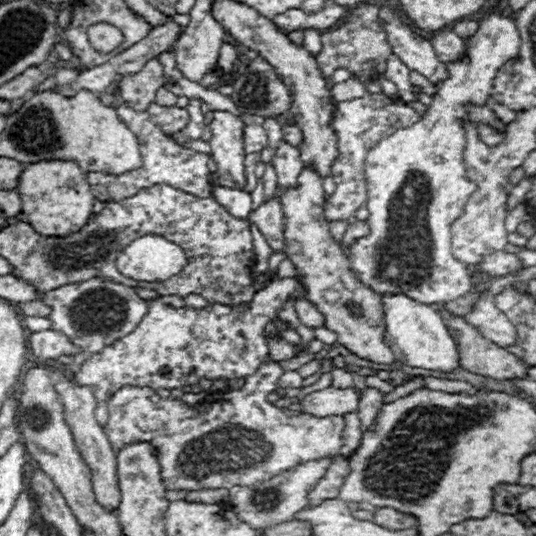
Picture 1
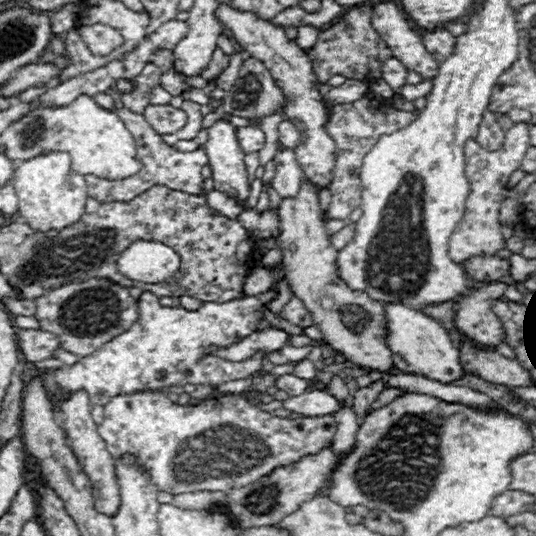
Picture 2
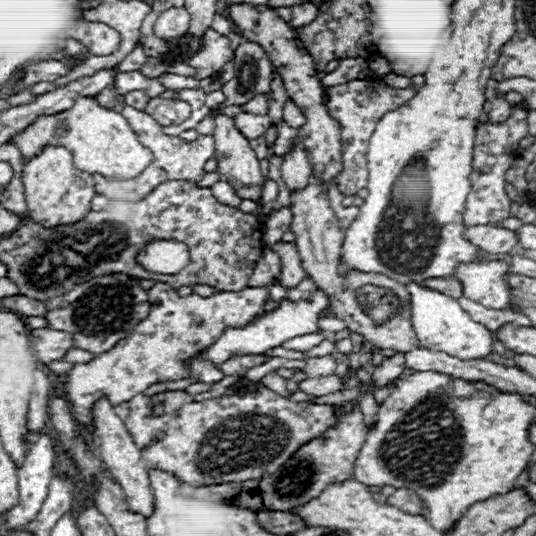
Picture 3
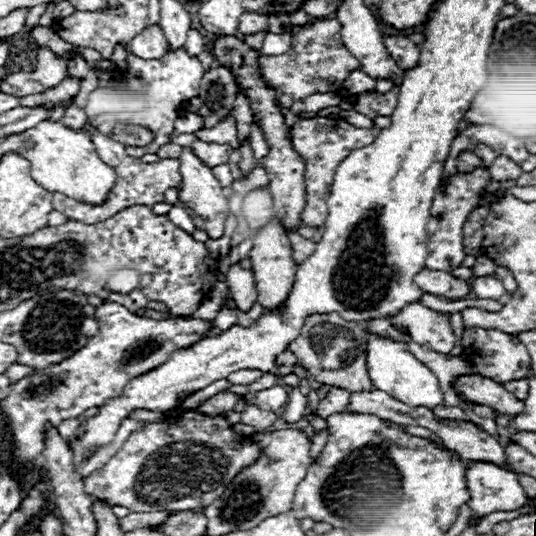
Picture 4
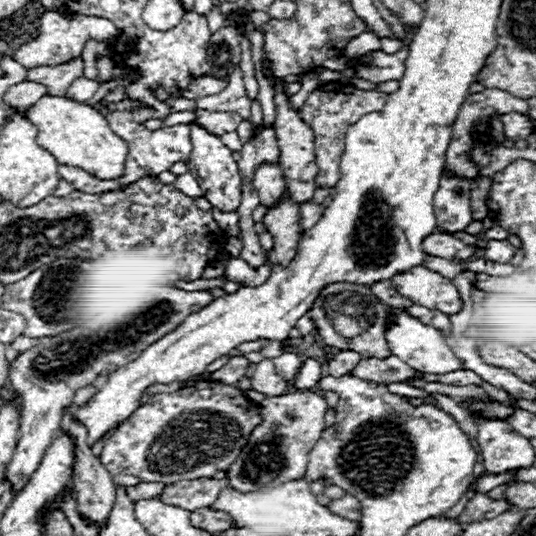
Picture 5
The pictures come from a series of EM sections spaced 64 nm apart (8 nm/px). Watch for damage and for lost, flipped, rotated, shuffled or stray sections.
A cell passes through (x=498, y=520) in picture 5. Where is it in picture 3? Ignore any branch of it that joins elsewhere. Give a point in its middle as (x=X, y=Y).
(x=527, y=532)

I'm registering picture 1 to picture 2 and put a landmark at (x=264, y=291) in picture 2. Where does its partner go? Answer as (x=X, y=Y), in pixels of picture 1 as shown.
(x=268, y=289)

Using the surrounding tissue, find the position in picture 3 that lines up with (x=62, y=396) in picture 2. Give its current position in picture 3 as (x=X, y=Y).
(x=84, y=395)

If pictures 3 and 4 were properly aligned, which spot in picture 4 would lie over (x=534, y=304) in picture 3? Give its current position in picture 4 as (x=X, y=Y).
(x=486, y=352)

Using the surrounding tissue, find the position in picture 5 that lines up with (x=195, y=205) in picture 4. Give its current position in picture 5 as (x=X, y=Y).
(x=206, y=172)

